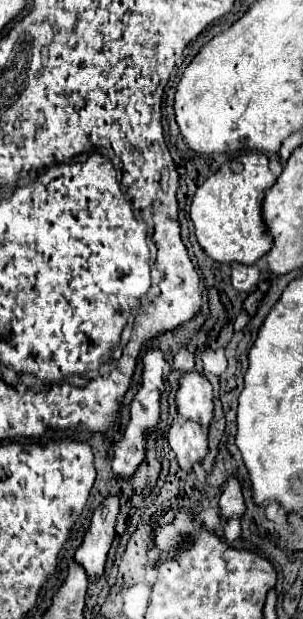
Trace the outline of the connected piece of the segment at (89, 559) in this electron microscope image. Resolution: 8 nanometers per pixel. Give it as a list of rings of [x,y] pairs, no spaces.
[[[111,496],[95,510],[91,526],[83,538],[83,544],[75,552],[75,562],[85,570],[89,582],[97,582],[105,572],[107,552],[115,538],[115,520],[119,514],[119,498]]]

